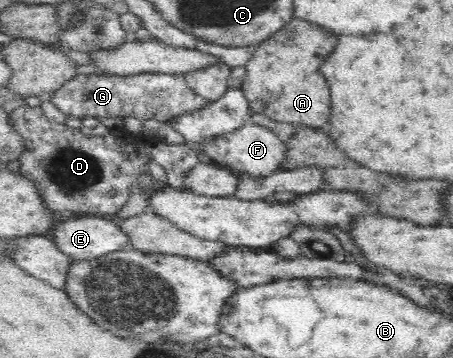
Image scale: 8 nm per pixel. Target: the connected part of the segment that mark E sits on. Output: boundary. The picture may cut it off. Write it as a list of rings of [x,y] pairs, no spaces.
[[[97,215],[57,220],[48,235],[54,245],[57,246],[57,249],[65,254],[67,259],[75,262],[92,260],[95,257],[101,257],[111,252],[130,249],[130,242],[119,228],[119,224]]]

